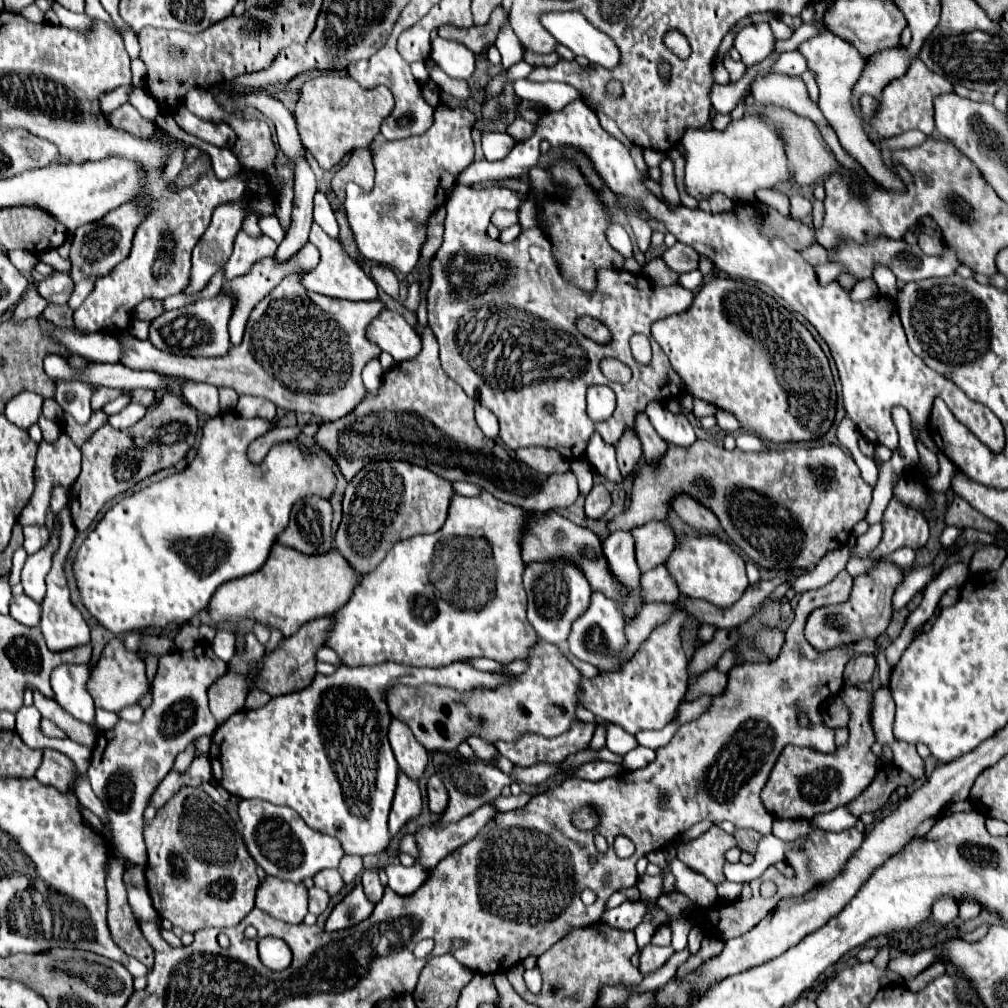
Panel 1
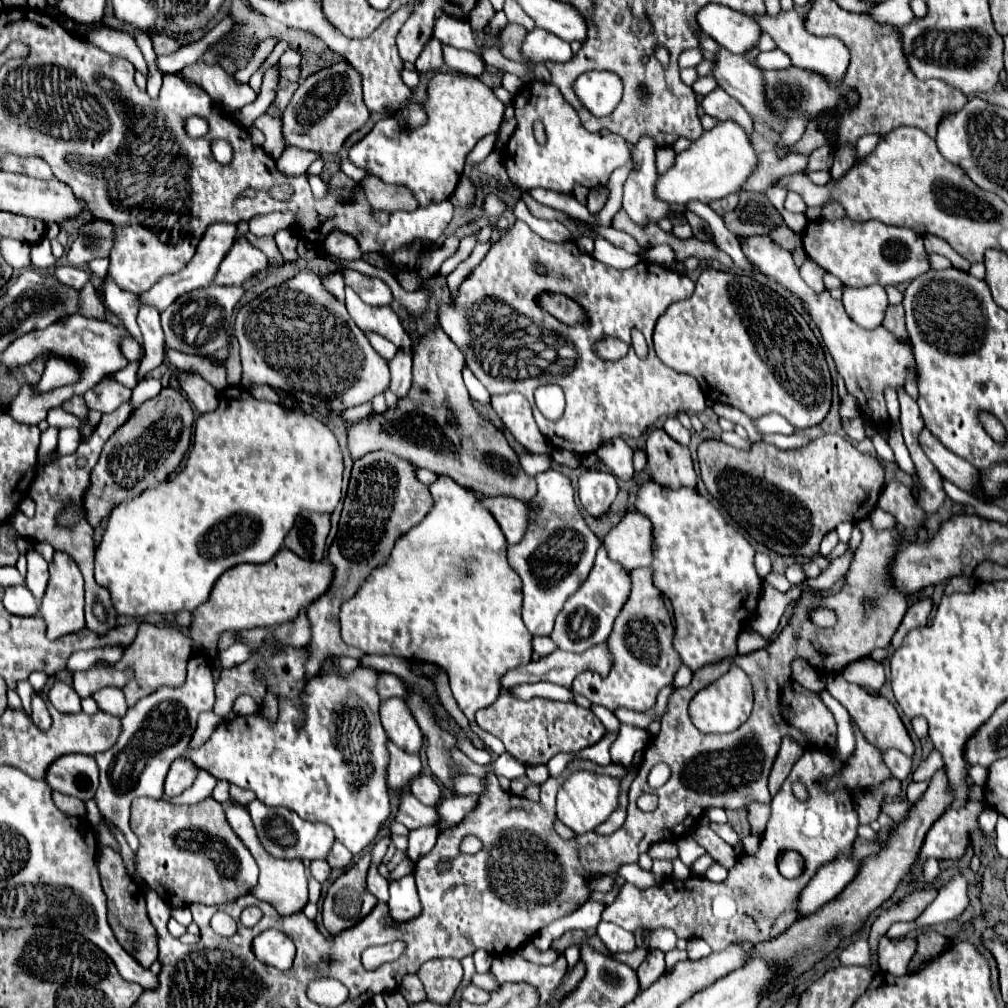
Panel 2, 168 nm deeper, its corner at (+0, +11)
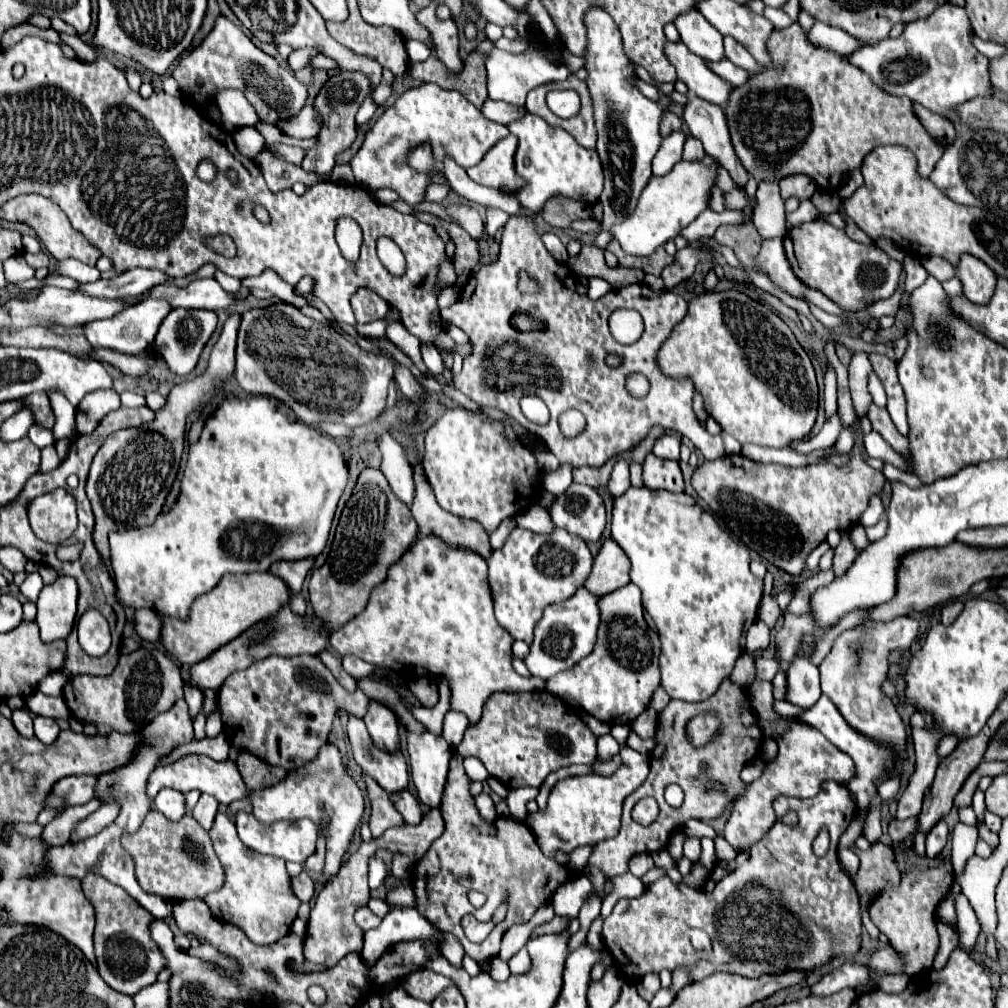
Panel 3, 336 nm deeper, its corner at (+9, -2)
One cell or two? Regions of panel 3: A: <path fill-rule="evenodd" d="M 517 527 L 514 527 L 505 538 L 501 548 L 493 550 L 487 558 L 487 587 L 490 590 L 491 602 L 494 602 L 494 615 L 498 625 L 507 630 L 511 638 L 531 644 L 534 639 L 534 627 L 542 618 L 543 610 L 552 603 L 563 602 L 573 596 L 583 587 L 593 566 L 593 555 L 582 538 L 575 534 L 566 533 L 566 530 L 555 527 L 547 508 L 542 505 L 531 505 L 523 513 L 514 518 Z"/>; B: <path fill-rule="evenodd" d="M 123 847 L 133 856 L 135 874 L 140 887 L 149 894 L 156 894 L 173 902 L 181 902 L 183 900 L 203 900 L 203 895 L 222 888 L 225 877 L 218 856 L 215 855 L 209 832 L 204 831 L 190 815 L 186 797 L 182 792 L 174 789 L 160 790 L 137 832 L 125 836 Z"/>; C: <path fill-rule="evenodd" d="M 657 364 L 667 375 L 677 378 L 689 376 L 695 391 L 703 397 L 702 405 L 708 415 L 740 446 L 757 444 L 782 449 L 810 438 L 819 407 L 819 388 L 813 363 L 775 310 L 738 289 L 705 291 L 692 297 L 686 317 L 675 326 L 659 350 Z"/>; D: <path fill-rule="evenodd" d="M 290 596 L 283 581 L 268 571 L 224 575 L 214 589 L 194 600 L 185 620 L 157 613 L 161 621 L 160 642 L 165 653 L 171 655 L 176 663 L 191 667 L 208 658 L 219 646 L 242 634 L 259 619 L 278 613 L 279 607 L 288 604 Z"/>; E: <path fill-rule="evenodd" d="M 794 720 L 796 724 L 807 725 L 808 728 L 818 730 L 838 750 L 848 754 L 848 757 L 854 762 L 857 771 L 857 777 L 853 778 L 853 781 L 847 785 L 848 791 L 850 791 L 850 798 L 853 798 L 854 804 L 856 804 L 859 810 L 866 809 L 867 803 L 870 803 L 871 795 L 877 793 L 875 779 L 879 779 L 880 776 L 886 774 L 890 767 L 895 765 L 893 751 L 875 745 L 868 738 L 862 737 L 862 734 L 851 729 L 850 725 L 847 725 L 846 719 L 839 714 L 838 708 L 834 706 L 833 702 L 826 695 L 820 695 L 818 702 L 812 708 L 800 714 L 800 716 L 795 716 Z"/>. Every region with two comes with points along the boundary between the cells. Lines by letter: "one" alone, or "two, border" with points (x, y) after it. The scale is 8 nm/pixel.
A: two, border (517, 527), (520, 526), (542, 534), (549, 533), (555, 527)
B: two, border (152, 808), (160, 812), (169, 821), (178, 821), (186, 814), (189, 814)
C: one
D: one
E: one

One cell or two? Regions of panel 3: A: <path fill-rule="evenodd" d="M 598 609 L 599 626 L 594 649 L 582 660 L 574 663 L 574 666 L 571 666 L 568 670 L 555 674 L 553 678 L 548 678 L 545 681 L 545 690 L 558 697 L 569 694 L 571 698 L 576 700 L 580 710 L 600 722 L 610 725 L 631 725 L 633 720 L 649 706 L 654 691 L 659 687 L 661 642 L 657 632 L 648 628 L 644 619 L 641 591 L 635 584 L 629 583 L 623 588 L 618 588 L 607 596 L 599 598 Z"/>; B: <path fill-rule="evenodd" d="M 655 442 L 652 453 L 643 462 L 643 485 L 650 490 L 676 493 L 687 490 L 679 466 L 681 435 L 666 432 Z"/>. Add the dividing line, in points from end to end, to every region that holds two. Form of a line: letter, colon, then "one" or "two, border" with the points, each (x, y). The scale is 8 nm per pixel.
A: one
B: two, border (651, 453), (663, 459), (678, 461)

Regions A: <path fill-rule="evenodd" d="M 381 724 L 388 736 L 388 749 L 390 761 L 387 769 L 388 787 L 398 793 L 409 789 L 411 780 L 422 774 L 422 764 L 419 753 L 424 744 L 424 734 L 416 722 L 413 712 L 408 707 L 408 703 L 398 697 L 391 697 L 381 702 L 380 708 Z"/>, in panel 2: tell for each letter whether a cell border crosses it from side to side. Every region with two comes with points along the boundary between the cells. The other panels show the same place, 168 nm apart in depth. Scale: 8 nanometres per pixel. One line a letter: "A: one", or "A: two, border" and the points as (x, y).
A: two, border (388, 742), (391, 741), (404, 751), (418, 754)

